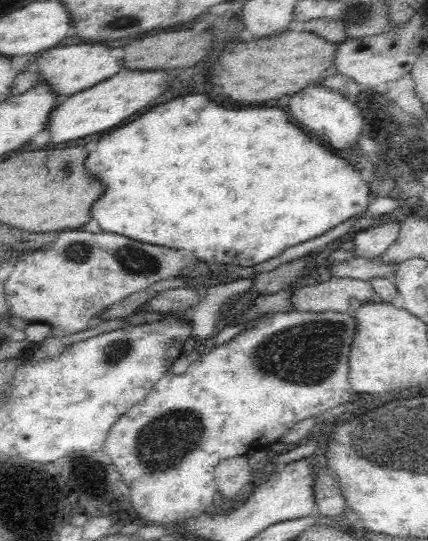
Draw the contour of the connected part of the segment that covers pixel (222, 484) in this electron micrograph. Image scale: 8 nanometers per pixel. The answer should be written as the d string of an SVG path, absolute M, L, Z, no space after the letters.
M243 454L217 463L214 481L222 497L233 497L249 484L251 469L247 461L247 454Z

